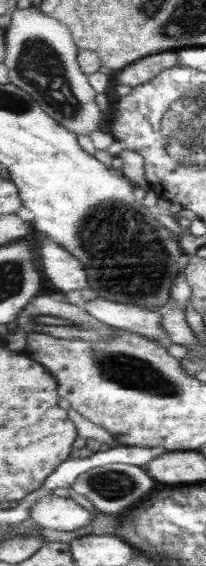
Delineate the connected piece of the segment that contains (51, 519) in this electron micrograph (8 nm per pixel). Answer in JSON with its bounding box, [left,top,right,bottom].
[31,493,96,532]

